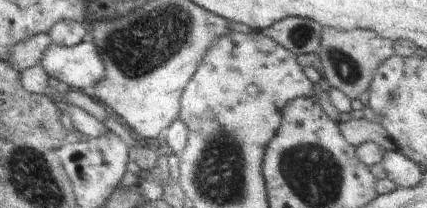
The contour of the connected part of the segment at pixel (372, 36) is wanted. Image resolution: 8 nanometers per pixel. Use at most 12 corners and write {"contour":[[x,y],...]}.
{"contour":[[322,27],[322,77],[352,101],[369,90],[393,42]]}

